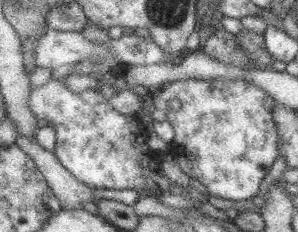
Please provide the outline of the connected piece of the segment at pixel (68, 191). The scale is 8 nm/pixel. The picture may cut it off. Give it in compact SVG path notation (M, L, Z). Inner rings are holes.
M20 136L17 139L17 144L24 149L25 153L37 164L38 169L42 171L42 174L46 176L46 180L53 188L54 192L58 196L58 199L62 202L63 208L80 209L82 208L82 201L88 201L96 203L100 199L95 200L93 195L95 188L90 187L89 184L79 180L78 177L74 176L59 160L54 151L50 151L45 148L38 141L37 136Z

